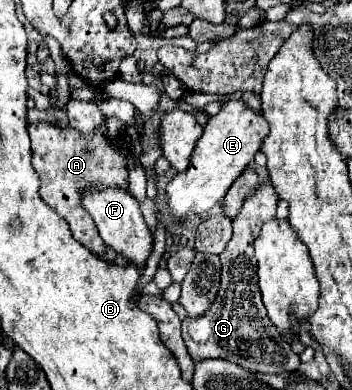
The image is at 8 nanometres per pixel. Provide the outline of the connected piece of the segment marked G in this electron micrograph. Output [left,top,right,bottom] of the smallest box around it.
[182,184,300,374]

